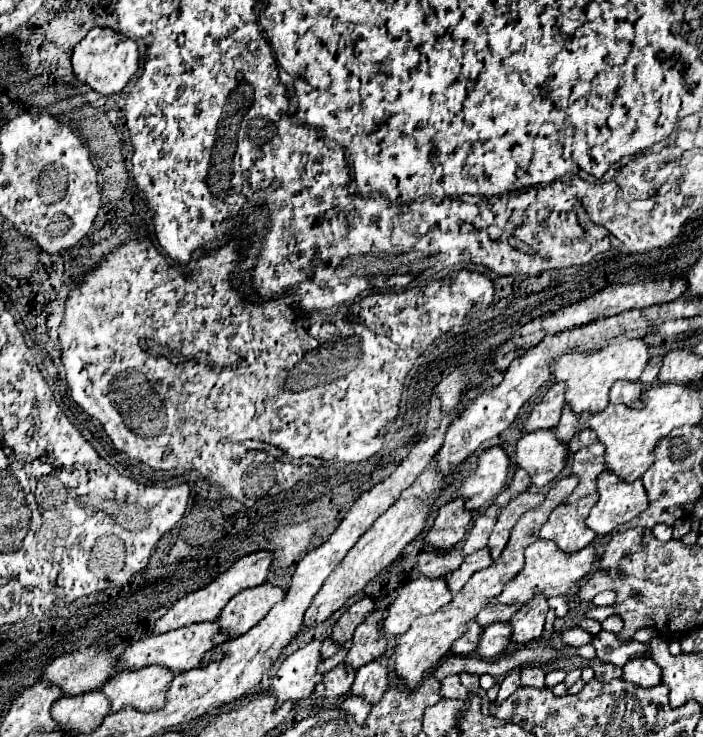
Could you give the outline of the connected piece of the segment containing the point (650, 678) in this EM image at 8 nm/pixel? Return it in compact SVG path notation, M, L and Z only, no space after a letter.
M636 658L622 668L622 680L642 688L650 688L660 684L660 668L648 658Z

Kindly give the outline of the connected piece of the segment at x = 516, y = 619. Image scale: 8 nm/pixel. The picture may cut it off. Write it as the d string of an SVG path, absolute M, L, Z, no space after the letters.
M536 594L530 602L520 606L520 610L510 618L510 628L512 628L512 642L526 644L534 638L538 638L544 630L544 618L548 612L548 602L546 596Z

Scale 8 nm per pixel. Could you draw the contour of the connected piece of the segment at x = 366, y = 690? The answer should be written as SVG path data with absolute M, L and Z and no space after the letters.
M370 662L356 672L350 696L362 698L366 704L376 704L388 690L388 668L378 662Z

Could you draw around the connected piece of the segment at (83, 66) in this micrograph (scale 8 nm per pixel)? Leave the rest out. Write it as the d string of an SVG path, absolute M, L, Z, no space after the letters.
M92 28L76 46L72 52L72 68L80 82L96 90L98 94L116 94L122 92L122 88L128 84L128 80L138 70L138 48L136 42L128 36L114 32L110 28Z

